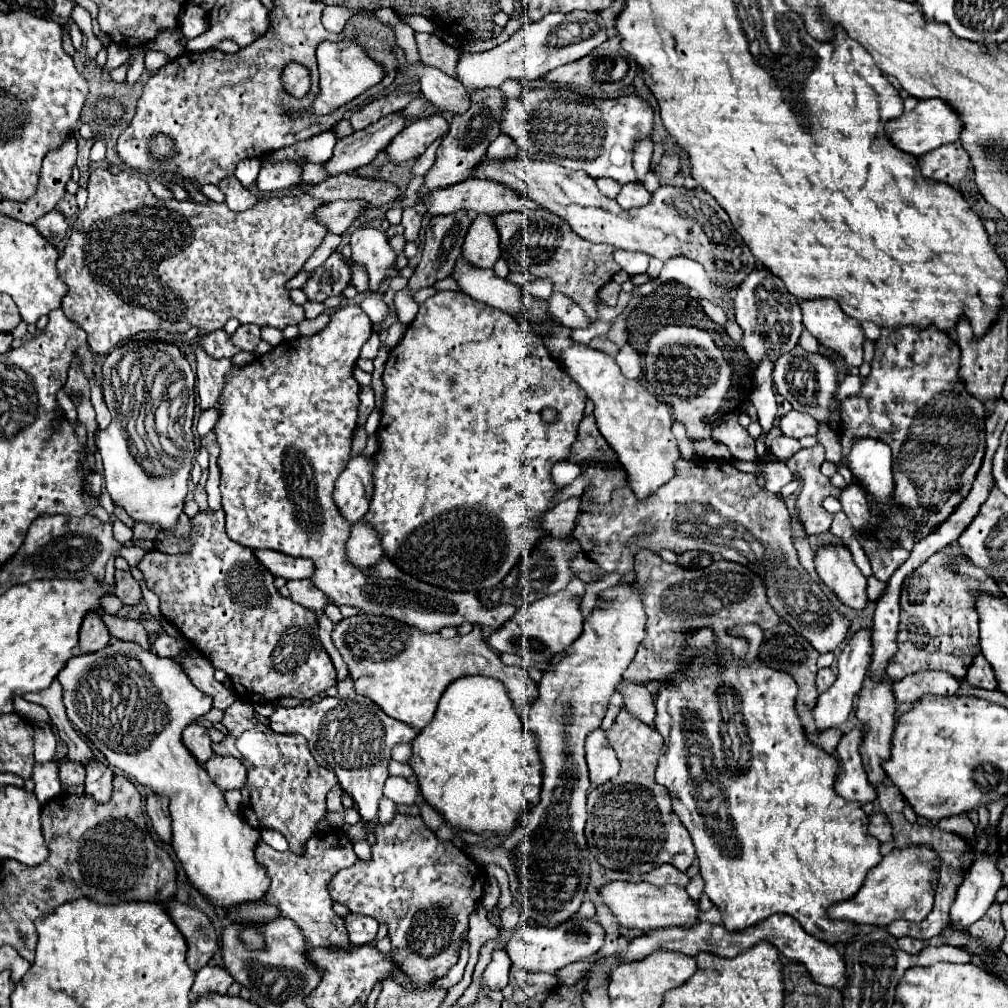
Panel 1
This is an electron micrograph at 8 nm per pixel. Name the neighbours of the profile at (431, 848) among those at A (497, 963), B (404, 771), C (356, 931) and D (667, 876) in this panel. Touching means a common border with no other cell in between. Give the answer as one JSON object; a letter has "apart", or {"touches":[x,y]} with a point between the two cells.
{"A":"apart","B":"apart","C":{"touches":[366,915]},"D":"apart"}

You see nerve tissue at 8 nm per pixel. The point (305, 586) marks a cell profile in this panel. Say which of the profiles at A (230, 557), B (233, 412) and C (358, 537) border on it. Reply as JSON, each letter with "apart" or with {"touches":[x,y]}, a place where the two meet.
{"A":{"touches":[303,605]},"B":{"touches":[320,590]},"C":"apart"}

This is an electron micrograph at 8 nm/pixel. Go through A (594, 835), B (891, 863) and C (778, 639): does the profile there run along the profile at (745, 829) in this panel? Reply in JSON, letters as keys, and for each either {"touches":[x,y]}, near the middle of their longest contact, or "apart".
{"A":{"touches":[670,796]},"B":{"touches":[851,898]},"C":{"touches":[789,676]}}

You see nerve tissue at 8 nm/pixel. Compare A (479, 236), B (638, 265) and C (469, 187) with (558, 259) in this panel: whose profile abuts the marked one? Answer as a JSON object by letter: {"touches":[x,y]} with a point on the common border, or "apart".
{"A":{"touches":[498,236]},"B":{"touches":[615,260]},"C":{"touches":[513,211]}}

